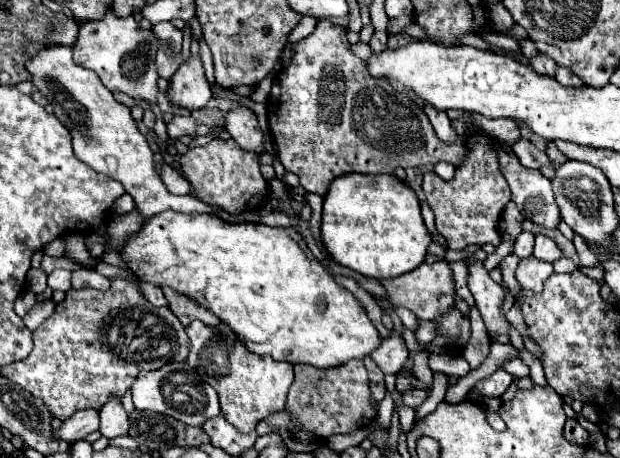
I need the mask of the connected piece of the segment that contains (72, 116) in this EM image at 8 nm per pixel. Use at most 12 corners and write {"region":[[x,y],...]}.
{"region":[[70,47],[26,67],[76,157],[120,181],[146,219],[218,213],[176,197],[130,109]]}

